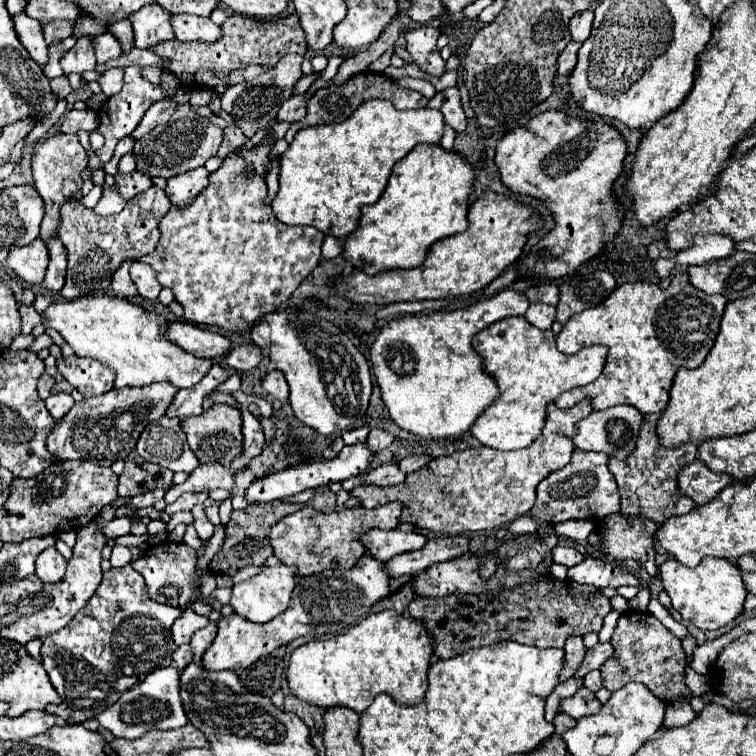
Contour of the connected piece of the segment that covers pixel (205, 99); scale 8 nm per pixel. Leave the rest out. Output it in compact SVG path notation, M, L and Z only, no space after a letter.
M195 88L191 93L189 103L195 106L208 106L211 102L211 94L203 89Z

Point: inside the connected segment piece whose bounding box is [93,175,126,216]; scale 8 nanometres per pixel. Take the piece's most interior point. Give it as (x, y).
(110, 203)

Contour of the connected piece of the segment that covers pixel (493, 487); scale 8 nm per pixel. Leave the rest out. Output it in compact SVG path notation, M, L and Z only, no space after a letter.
M587 400L567 410L559 410L555 404L549 404L541 438L537 438L527 448L511 452L491 450L485 446L467 448L463 452L431 460L427 466L409 474L405 482L397 486L357 486L351 490L351 498L357 498L363 508L373 508L397 500L403 504L401 522L447 536L499 528L527 514L533 508L533 494L537 484L551 472L569 464L573 454L573 434L577 434L577 422L583 420L589 412L591 406Z

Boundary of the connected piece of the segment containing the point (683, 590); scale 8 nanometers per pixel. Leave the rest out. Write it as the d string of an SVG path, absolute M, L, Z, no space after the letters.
M703 558L699 566L687 568L677 560L667 560L659 566L661 582L671 598L673 608L683 620L691 622L701 630L717 630L735 620L743 612L743 600L747 590L741 580L741 570L723 558Z

